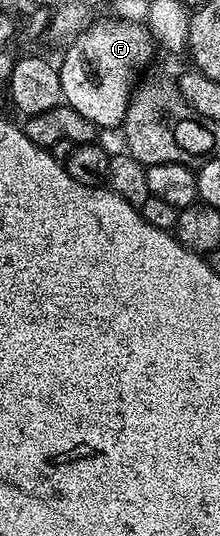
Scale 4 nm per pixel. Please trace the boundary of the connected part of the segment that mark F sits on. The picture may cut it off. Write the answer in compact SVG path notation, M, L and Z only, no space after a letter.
M103 20L87 28L68 48L57 67L65 103L77 114L89 118L96 129L118 129L127 113L127 101L137 86L137 72L141 71L157 53L157 41L146 23L134 24L123 20L114 24Z

